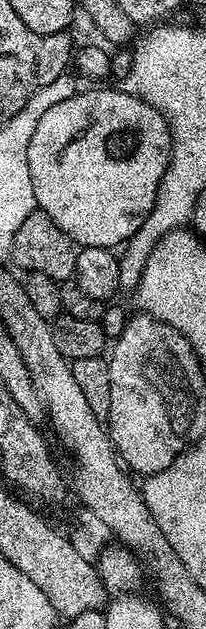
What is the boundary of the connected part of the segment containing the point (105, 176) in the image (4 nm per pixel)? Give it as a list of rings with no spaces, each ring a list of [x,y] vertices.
[[[111,87],[111,89],[87,88],[91,89],[85,90],[84,93],[83,90],[76,91],[69,99],[61,99],[61,103],[53,103],[53,107],[49,107],[49,111],[45,111],[45,115],[41,115],[41,119],[37,123],[37,131],[33,131],[33,139],[29,139],[29,179],[33,179],[36,206],[42,213],[49,215],[49,219],[53,219],[53,223],[57,223],[57,227],[61,227],[61,231],[65,231],[65,235],[69,235],[76,246],[111,249],[116,247],[115,245],[122,246],[126,243],[138,231],[141,223],[145,223],[149,211],[153,211],[159,184],[171,162],[171,132],[161,111],[157,111],[139,97],[123,93],[117,87]]]

